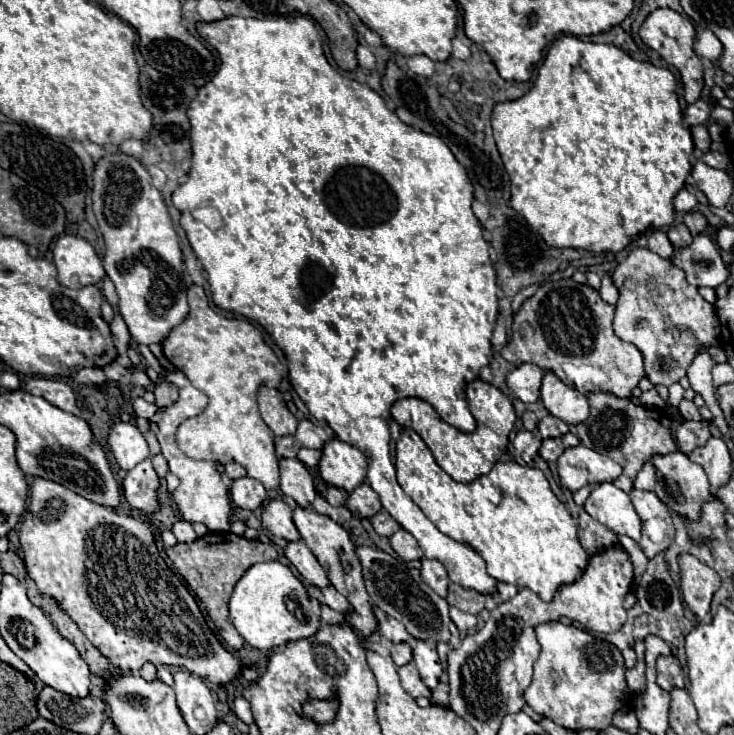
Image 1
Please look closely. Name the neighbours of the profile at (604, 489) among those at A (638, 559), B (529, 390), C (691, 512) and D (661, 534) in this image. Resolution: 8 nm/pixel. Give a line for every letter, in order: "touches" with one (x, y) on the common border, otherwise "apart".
A: touches (629, 537)
B: apart
C: apart
D: touches (637, 515)

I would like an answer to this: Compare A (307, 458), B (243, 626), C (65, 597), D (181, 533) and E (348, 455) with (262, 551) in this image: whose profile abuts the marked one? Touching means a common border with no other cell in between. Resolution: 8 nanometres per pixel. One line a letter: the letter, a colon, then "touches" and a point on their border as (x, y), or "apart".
A: apart
B: touches (231, 596)
C: touches (187, 586)
D: touches (188, 541)
E: apart

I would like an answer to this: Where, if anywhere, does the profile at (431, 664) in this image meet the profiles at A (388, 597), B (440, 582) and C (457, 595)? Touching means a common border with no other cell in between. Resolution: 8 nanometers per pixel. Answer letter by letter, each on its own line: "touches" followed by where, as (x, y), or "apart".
A: touches (425, 640)
B: apart
C: apart

